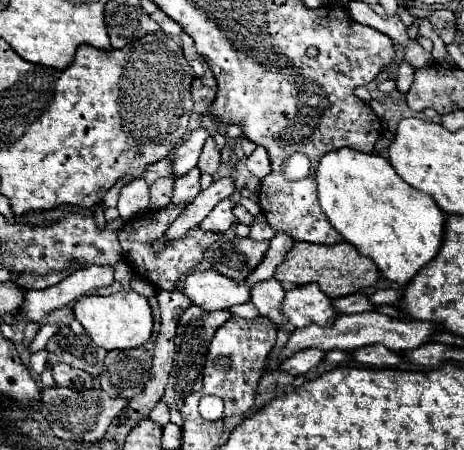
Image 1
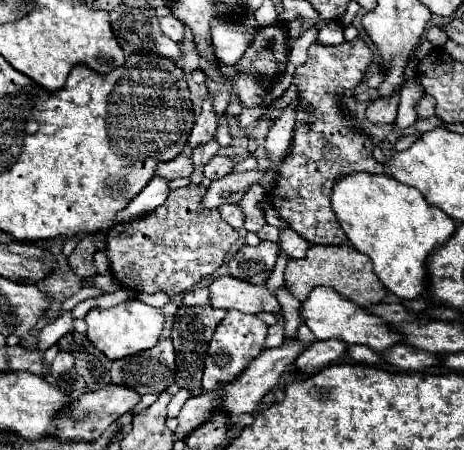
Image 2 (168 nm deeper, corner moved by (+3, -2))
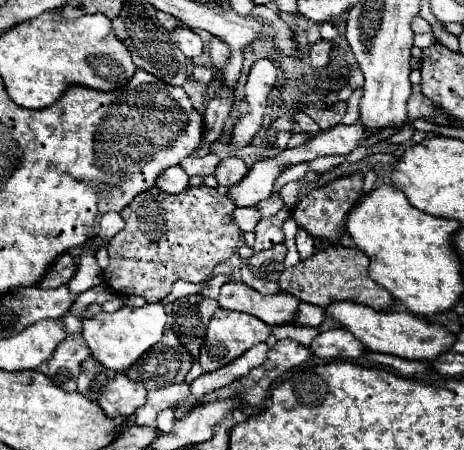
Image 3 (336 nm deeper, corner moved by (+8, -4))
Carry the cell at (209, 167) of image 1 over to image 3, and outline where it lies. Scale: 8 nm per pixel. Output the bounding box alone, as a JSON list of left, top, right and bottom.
[214,158,248,186]

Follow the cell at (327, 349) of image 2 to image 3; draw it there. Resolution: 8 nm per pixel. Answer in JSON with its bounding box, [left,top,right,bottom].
[308,328,366,360]

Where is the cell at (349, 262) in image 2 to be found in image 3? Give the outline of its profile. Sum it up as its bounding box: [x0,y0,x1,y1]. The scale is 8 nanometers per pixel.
[280,246,392,310]

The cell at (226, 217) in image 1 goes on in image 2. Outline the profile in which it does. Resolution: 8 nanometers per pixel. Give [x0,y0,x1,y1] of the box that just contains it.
[219,204,245,228]

